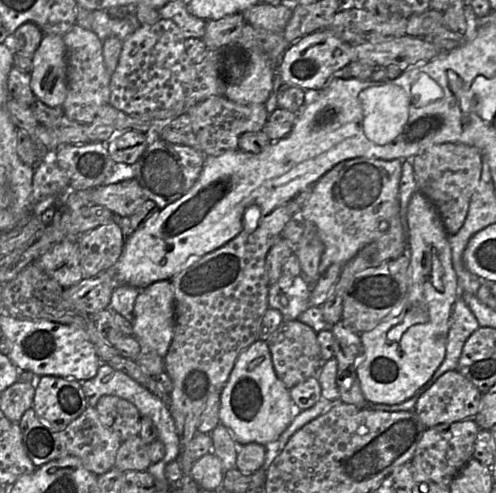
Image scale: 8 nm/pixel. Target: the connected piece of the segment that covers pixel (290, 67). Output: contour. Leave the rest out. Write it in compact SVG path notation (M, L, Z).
M328 29L317 30L291 44L283 54L278 72L281 84L295 85L306 91L322 89L333 74L354 60L354 48Z

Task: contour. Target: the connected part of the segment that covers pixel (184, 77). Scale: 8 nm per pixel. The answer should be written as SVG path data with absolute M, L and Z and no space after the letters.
M172 20L141 25L122 42L117 68L110 77L109 104L137 115L172 109L185 98L195 75L195 62L186 53L185 38Z

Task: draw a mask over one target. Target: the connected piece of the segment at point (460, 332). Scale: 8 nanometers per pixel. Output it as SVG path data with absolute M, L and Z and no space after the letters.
M458 296L450 317L450 329L445 358L429 381L426 382L411 398L400 404L376 404L368 401L367 408L389 412L414 411L415 405L421 395L427 391L442 374L449 370L457 370L462 350L467 339L479 328L480 325L477 318L465 301Z

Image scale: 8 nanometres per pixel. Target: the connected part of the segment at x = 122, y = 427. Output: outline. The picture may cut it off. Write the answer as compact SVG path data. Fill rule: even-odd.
M104 395L96 407L101 423L123 441L139 435L141 415L131 402L114 395Z

